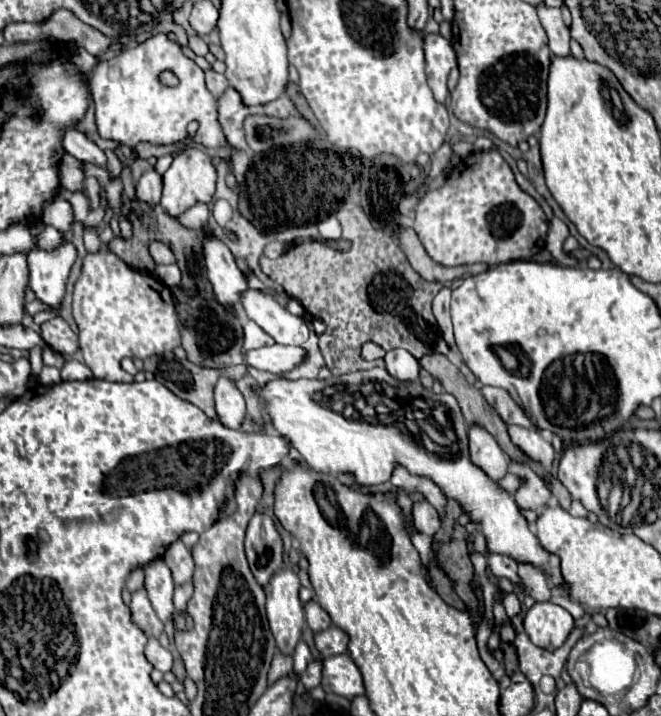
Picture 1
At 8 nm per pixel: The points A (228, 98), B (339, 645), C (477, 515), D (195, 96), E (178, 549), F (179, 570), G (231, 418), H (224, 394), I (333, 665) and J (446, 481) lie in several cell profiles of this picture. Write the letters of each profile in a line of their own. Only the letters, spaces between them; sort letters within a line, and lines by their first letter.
A
B
C J
D
E F
G H
I

